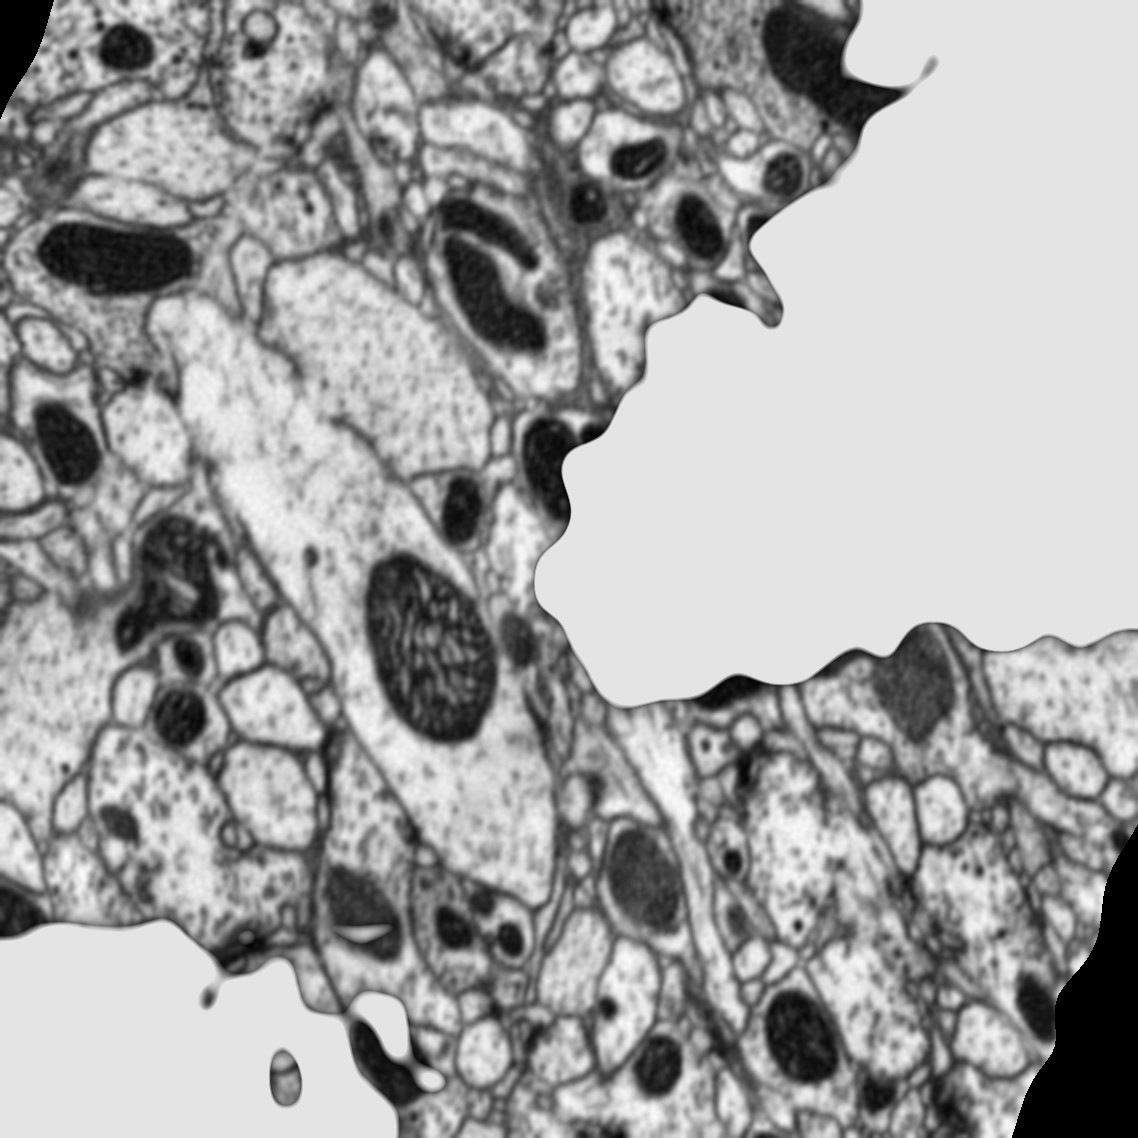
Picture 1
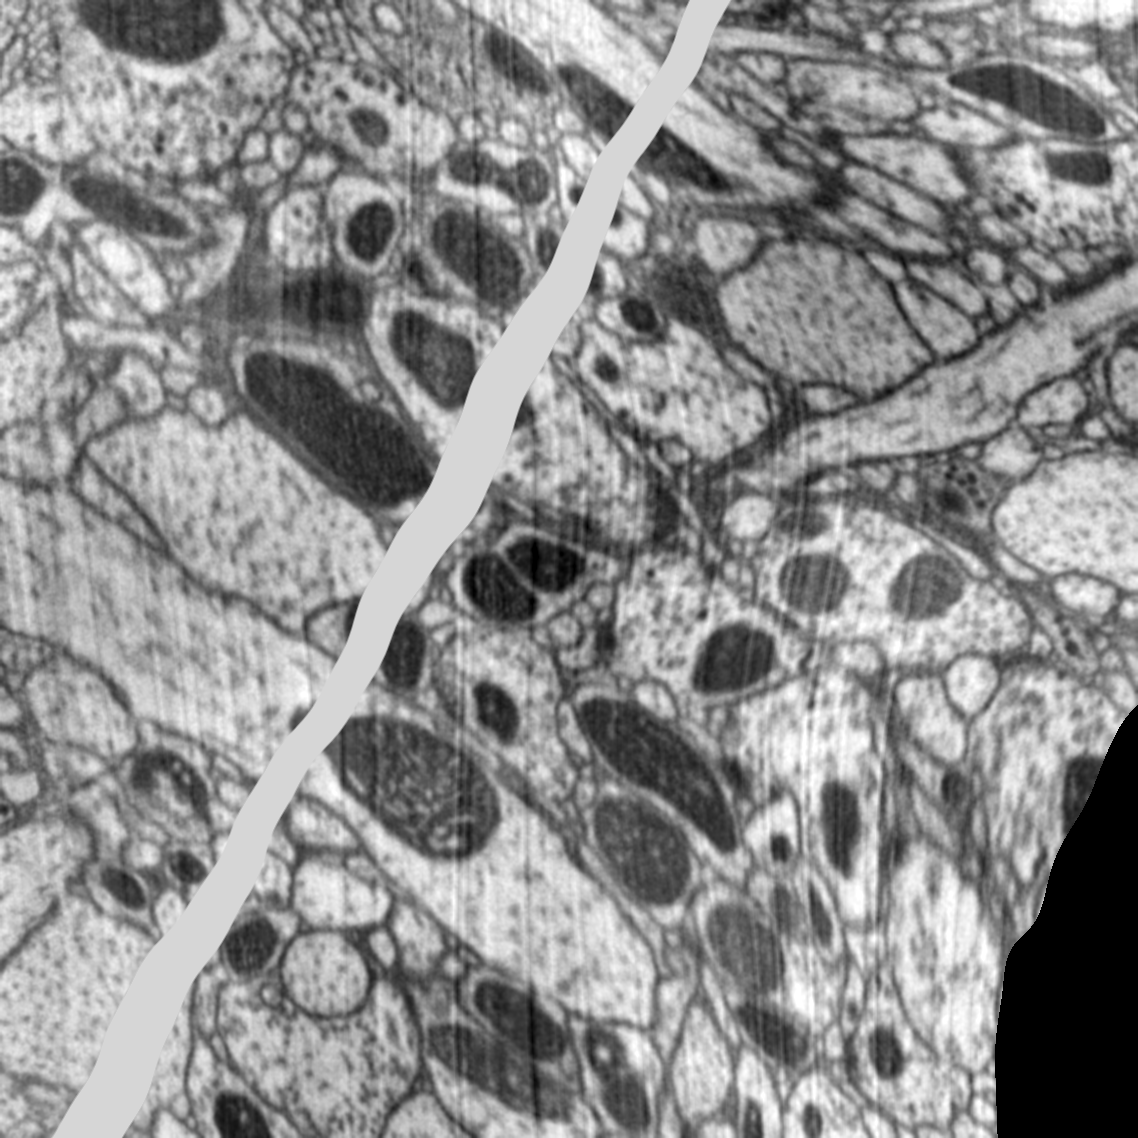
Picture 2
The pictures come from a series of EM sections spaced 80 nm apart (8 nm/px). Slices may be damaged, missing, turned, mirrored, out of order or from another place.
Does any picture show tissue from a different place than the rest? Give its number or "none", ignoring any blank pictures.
none

